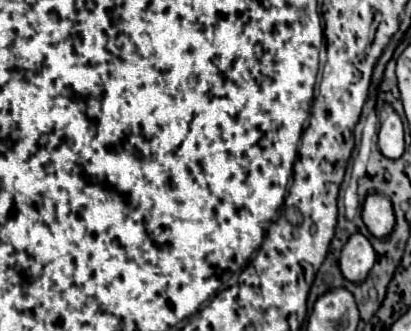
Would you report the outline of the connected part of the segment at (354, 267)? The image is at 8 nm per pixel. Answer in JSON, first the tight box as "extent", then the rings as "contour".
{"extent":[339,233,375,283],"contour":[[[353,233],[349,237],[349,241],[345,243],[345,247],[341,251],[341,259],[339,259],[343,277],[347,281],[359,283],[367,277],[373,263],[375,263],[375,251],[373,251],[371,243],[361,233]]]}

